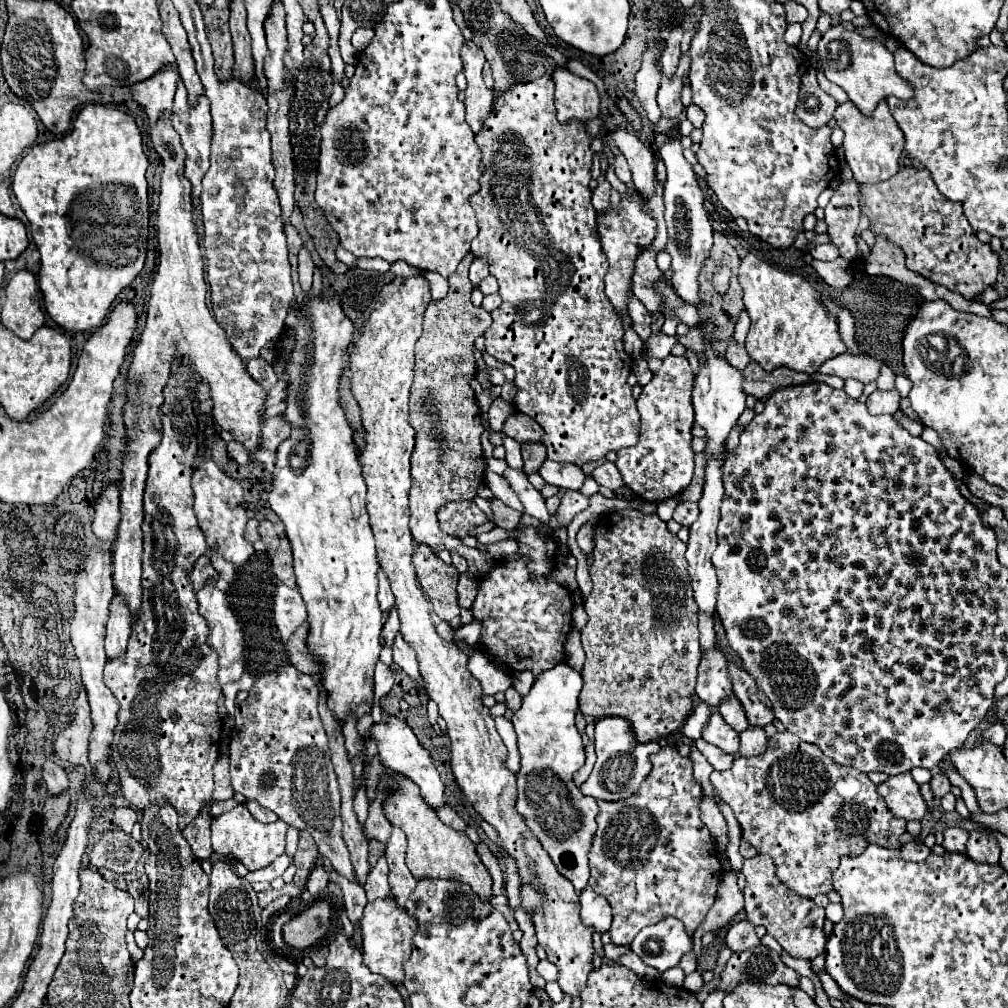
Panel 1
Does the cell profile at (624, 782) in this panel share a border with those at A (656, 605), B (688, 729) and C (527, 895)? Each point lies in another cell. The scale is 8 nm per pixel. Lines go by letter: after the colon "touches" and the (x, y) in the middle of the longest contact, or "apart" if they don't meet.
A: touches (630, 726)
B: apart
C: apart

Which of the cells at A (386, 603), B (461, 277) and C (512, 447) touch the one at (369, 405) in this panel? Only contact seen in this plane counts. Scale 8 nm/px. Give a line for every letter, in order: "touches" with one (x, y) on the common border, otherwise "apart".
A: touches (389, 583)
B: touches (412, 425)
C: apart

